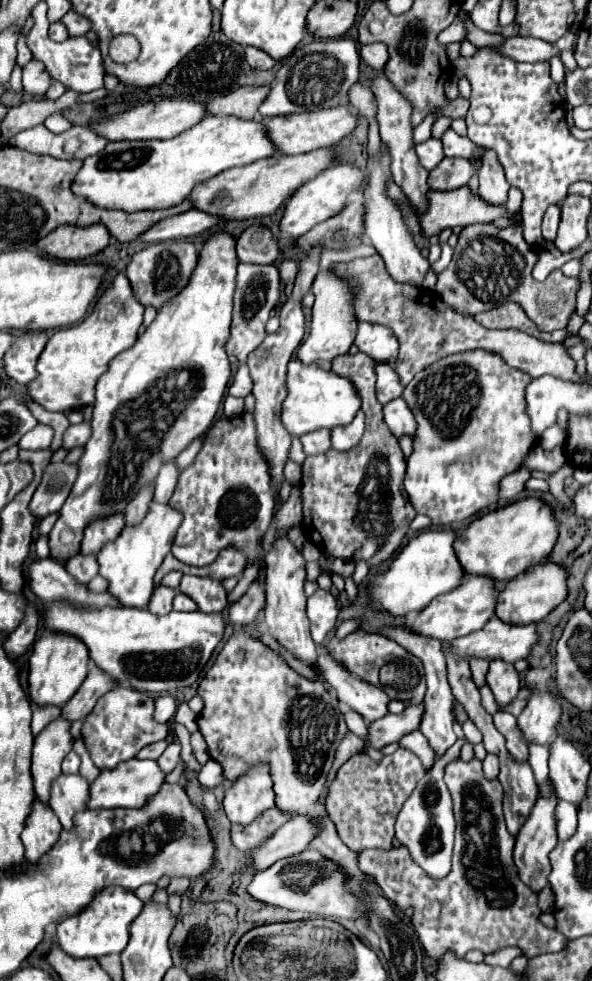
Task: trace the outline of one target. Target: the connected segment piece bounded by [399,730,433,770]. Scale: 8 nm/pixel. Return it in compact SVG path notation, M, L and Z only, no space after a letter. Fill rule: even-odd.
M415 730L403 736L403 738L399 740L399 746L403 746L403 748L415 752L415 754L421 758L421 762L423 762L423 766L425 766L427 770L433 766L433 756L431 756L427 738L425 738L420 730Z

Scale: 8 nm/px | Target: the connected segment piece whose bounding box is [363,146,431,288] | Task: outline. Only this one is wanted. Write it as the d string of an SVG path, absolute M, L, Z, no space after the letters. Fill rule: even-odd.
M383 146L383 160L381 160L381 164L375 164L369 158L367 170L369 170L369 180L367 180L367 188L363 190L363 194L365 194L365 206L367 206L367 212L365 212L365 236L367 236L369 244L375 246L375 250L385 260L387 272L391 274L391 278L395 282L421 288L423 278L425 278L425 274L427 274L427 270L431 266L419 254L419 248L415 246L415 242L413 242L413 238L409 234L409 228L403 222L401 212L393 206L393 202L385 194L385 182L387 182L387 178L391 178L391 172L389 172L389 156L387 156L385 146Z

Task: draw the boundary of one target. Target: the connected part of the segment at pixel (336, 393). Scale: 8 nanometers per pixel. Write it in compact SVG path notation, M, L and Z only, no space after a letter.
M299 360L289 362L287 372L287 398L281 406L281 422L291 436L303 436L317 428L333 428L339 424L349 424L357 410L361 408L361 400L353 388L353 384L335 372L325 372L319 366L305 366Z

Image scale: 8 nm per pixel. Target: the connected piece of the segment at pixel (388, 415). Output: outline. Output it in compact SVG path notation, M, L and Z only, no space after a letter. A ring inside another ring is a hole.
M397 398L397 400L391 400L389 404L385 404L383 412L385 412L385 422L387 422L389 430L397 438L403 434L411 434L411 436L415 434L415 418L409 412L403 398Z

